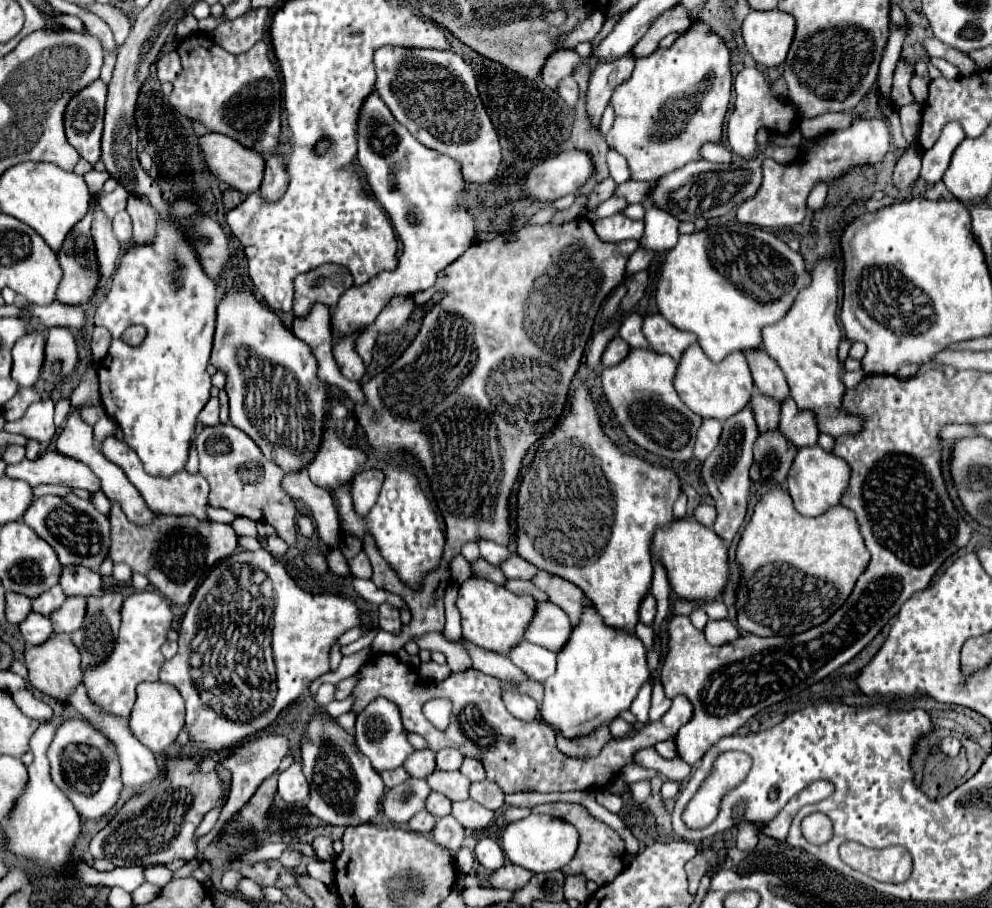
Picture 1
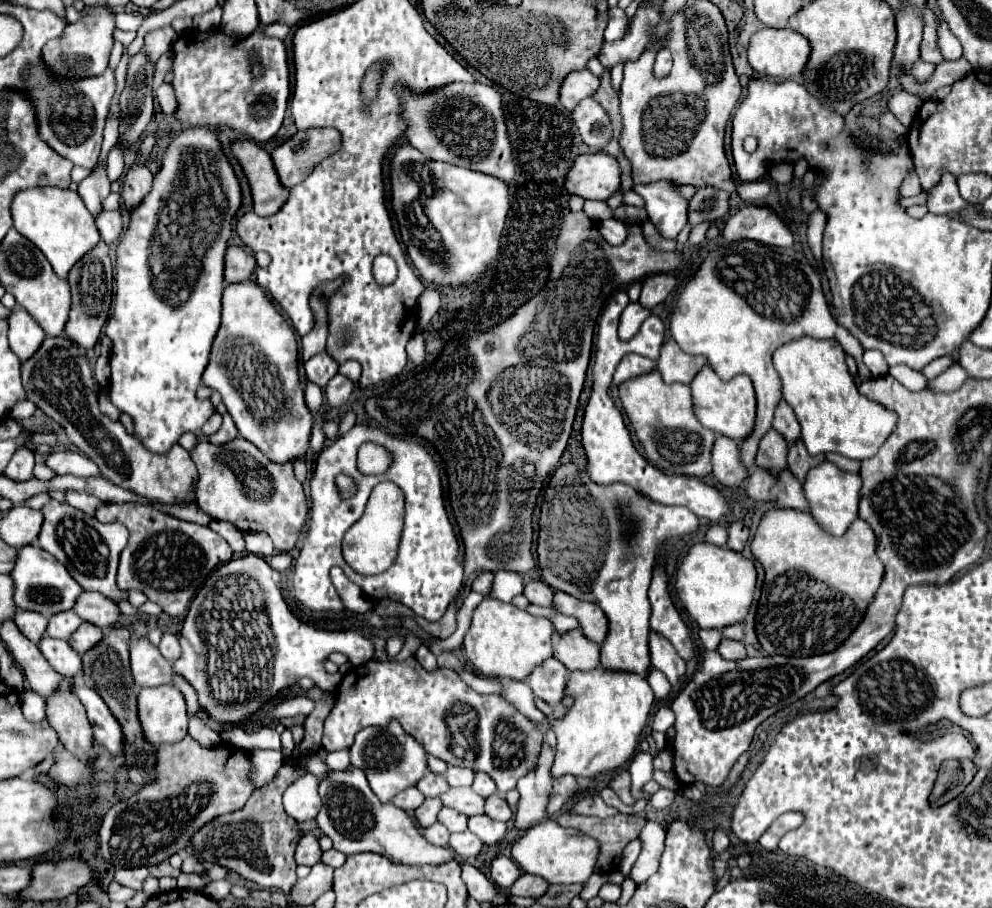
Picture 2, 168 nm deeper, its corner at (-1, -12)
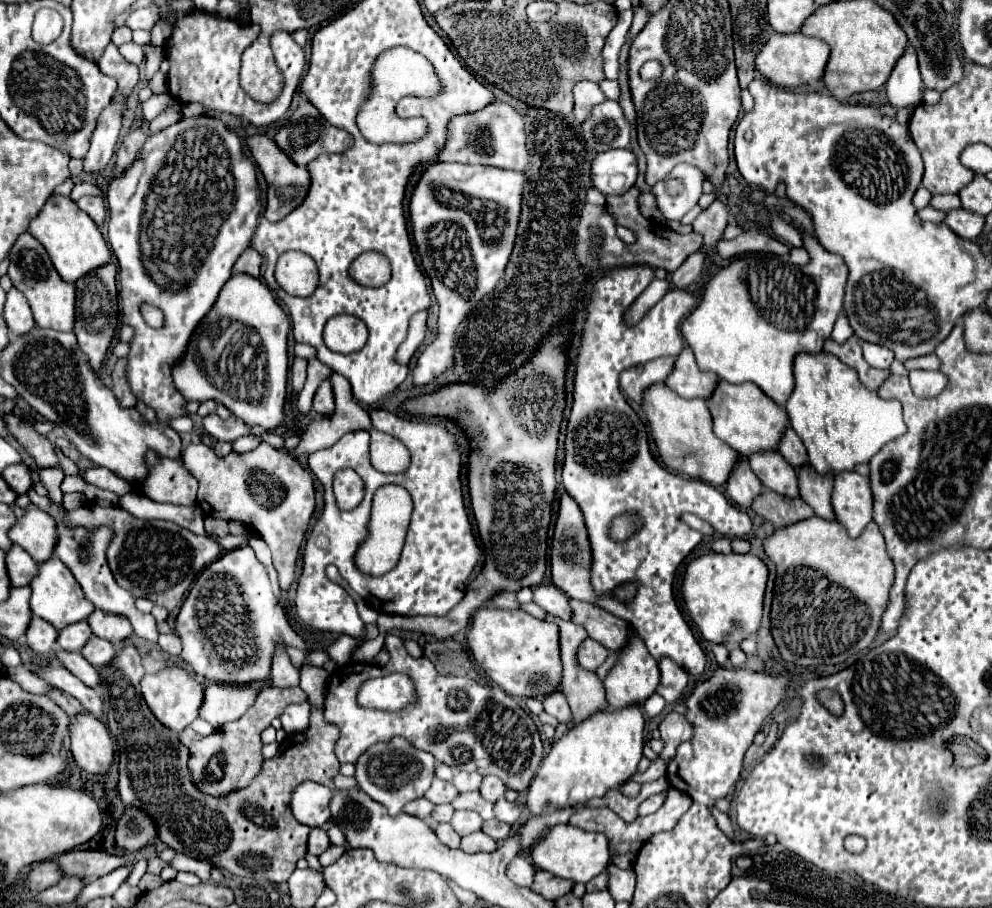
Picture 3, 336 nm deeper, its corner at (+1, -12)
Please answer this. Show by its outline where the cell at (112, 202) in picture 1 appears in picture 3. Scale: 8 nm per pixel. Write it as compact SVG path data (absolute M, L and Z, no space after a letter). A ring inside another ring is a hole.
M75 182L75 186L73 186L73 190L71 190L69 198L71 198L71 200L79 200L79 198L81 198L81 196L85 196L85 194L99 196L99 194L101 194L101 190L99 190L95 184L91 184L91 182Z

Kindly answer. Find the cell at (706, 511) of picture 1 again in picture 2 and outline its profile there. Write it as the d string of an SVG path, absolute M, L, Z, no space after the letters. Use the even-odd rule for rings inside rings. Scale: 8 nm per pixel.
M713 524L707 534L705 534L705 542L711 542L715 546L725 546L727 542L727 528L721 524Z

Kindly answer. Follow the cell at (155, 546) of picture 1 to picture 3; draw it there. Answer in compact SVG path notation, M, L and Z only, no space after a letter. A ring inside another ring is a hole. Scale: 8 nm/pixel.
M87 502L75 510L65 510L63 524L85 530L99 526L111 528L113 540L107 548L107 562L117 584L135 598L147 598L157 606L165 606L169 612L181 606L185 592L199 572L221 556L221 546L207 536L197 536L167 520L139 520L123 508L101 508Z

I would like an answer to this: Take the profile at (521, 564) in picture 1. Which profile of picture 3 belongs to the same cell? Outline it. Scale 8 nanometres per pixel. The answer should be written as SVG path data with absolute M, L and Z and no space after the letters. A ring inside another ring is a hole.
M541 584L541 586L533 588L533 592L535 592L535 604L539 604L543 610L547 610L549 614L553 614L561 620L571 620L573 610L569 606L569 598L559 588L555 588L553 584L549 584L549 586Z

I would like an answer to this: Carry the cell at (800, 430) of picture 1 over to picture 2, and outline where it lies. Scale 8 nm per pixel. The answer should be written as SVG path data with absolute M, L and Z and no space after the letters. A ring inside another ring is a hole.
M801 438L789 444L787 466L789 466L789 470L791 470L793 474L797 474L797 478L799 478L799 480L803 480L803 478L805 478L805 474L807 474L807 470L809 470L811 466L817 466L817 464L821 464L823 460L825 460L825 456L823 456L823 454L811 456L811 454L805 450L805 444L801 442Z

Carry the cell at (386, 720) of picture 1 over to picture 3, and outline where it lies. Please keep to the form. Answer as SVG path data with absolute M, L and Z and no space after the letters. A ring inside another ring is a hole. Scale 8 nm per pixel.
M393 738L393 742L389 744L373 746L369 754L363 754L357 760L355 768L359 788L365 790L365 794L369 794L371 800L383 804L393 816L403 812L403 806L407 802L423 798L423 794L431 786L431 780L435 778L435 758L429 752L409 746L409 742L403 742L403 738Z

